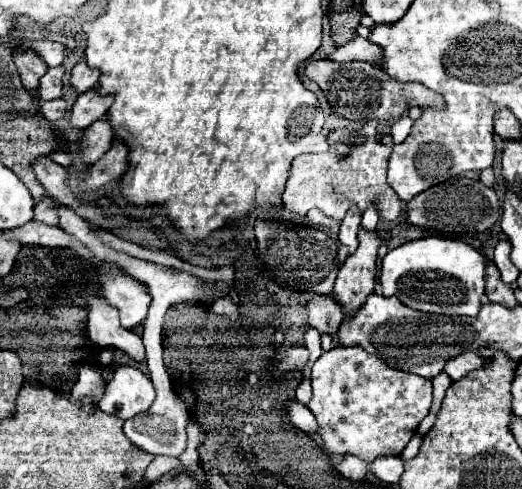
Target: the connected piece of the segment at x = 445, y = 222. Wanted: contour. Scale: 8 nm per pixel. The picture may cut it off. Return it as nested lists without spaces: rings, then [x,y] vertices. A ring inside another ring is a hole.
[[[453,177],[441,185],[435,185],[407,203],[411,225],[423,229],[437,229],[443,233],[483,233],[501,219],[501,199],[495,189],[485,187],[481,181],[467,177]]]

